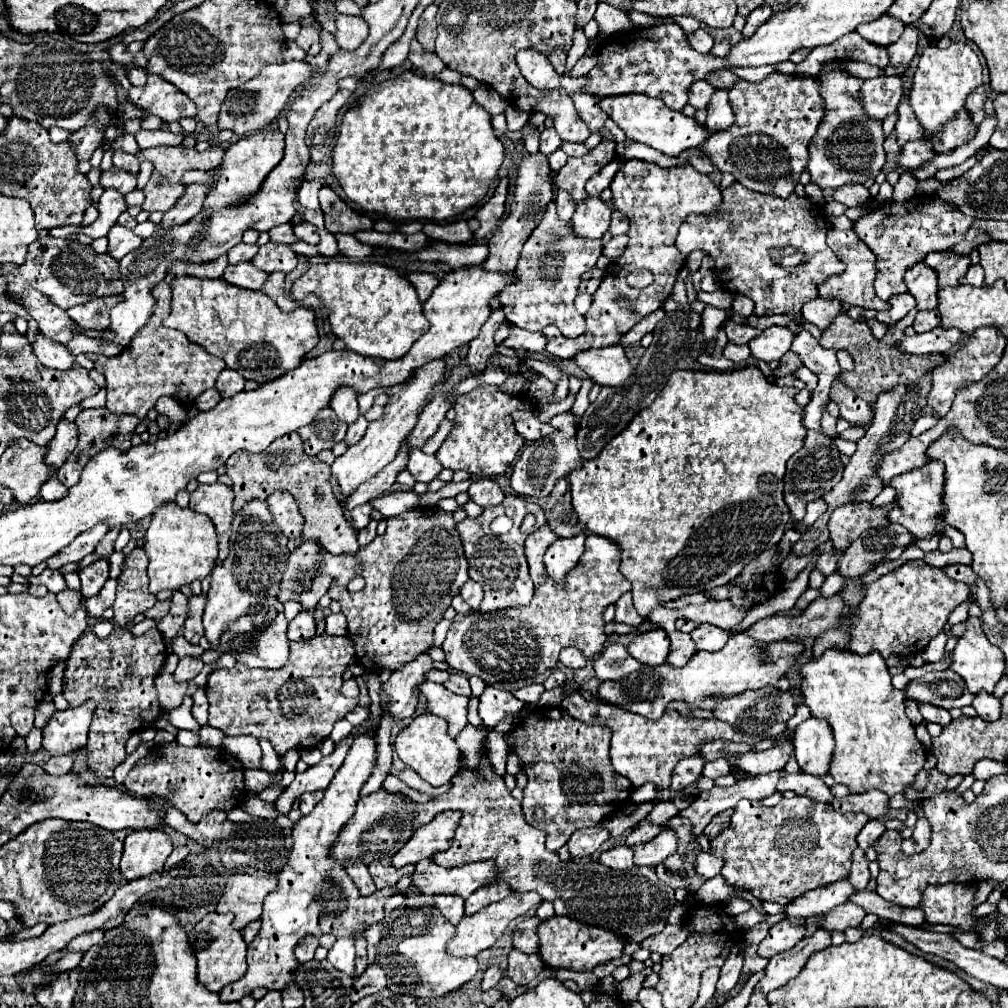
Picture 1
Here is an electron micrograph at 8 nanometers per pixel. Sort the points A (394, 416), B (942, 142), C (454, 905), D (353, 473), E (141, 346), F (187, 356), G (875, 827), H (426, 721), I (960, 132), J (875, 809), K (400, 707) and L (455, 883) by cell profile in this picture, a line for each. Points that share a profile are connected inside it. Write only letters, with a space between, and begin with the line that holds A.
A D
B I
C
E F
G
H
J
K
L

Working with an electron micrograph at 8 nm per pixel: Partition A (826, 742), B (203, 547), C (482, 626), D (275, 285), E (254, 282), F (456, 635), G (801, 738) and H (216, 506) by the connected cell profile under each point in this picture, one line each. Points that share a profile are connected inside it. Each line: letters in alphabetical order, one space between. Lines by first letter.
A G
B
C F
D
E
H

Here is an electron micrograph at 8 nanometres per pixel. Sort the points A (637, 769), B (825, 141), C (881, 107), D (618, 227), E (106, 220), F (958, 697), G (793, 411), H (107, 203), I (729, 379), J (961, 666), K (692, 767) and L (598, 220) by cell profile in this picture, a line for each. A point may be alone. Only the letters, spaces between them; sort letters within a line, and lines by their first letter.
A
B
C
D
E H
F
G I
J
K
L

